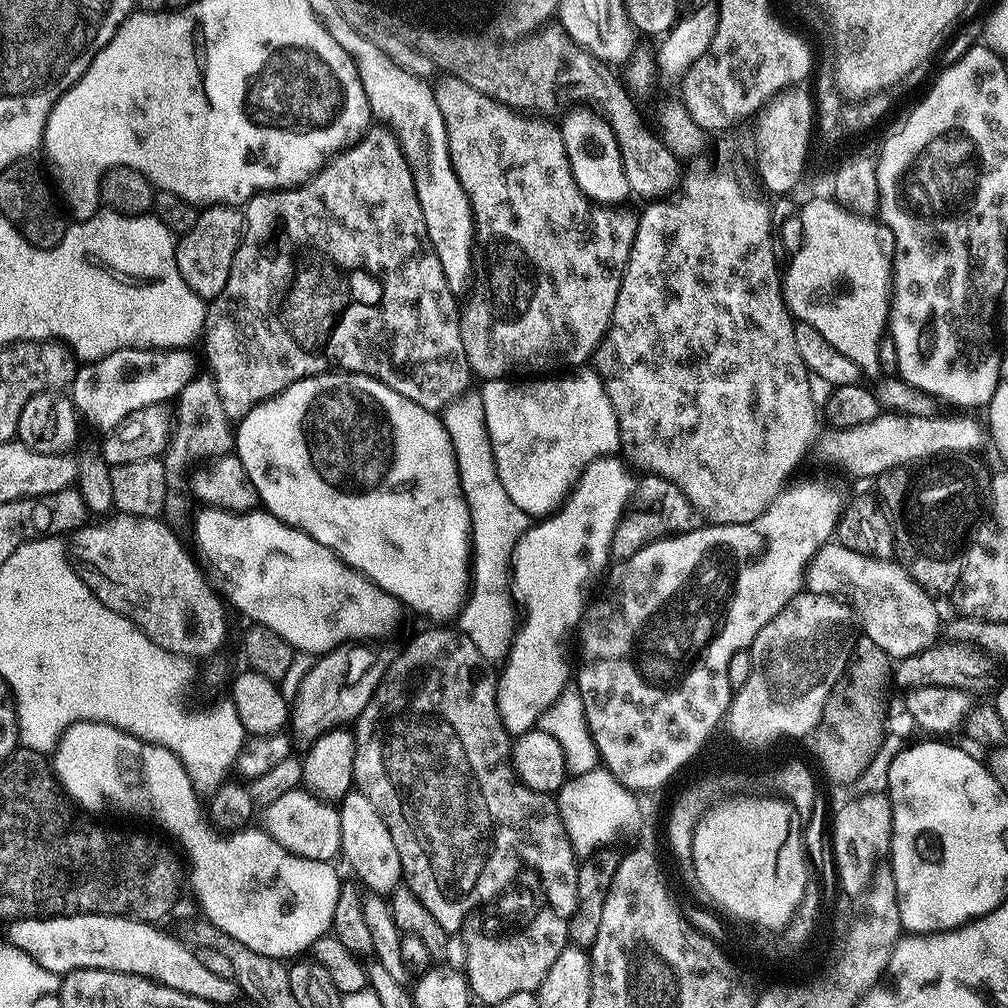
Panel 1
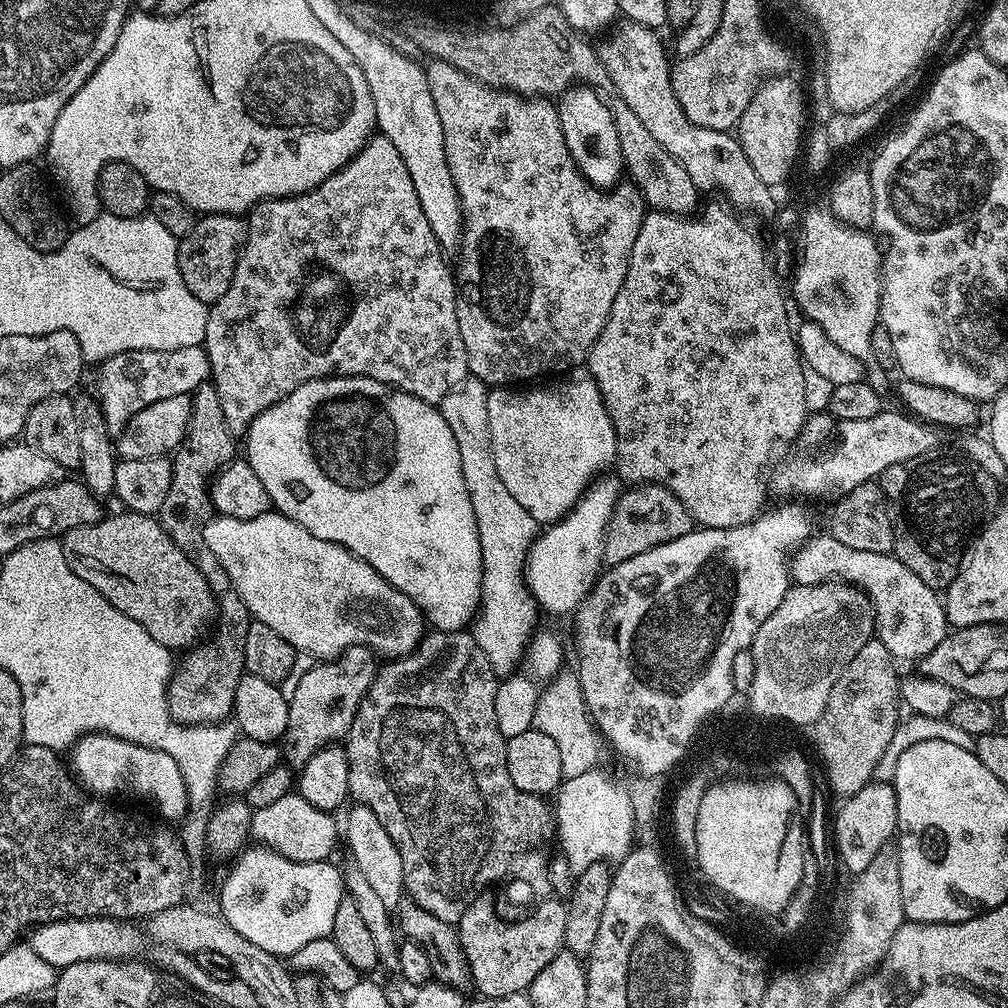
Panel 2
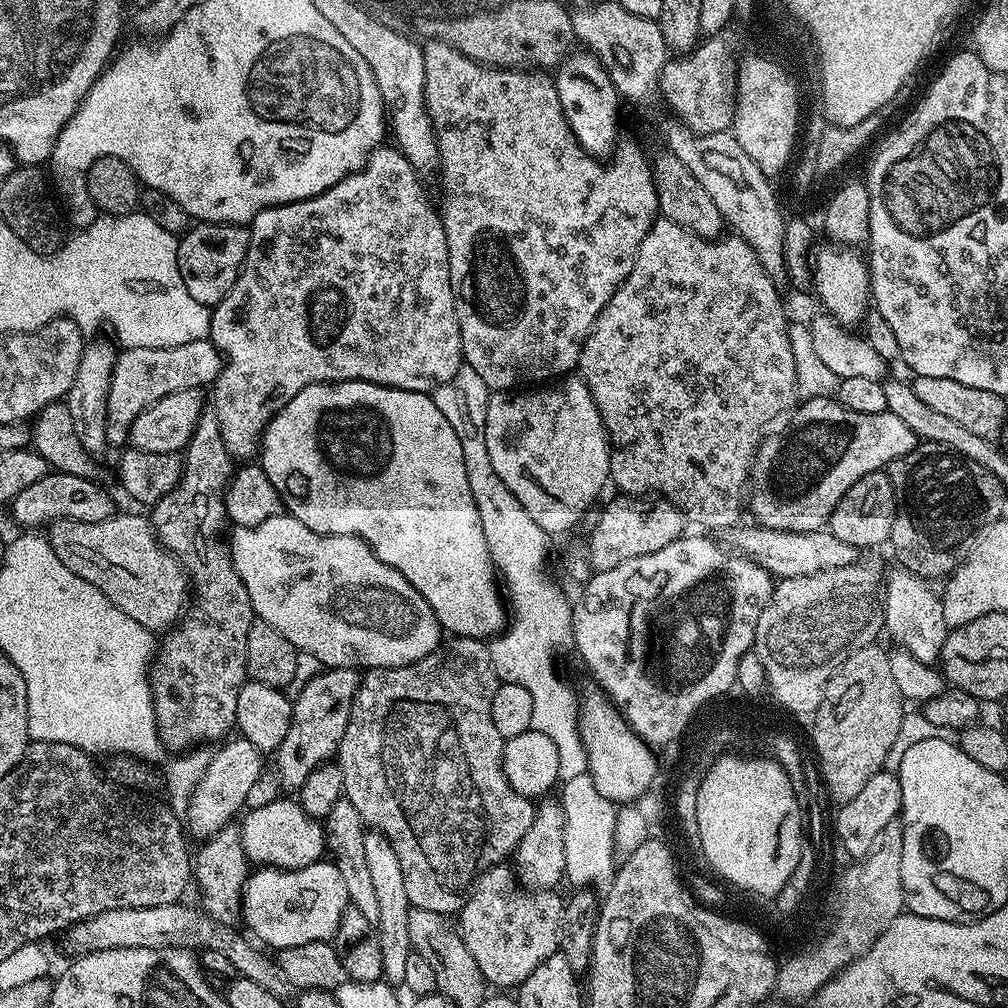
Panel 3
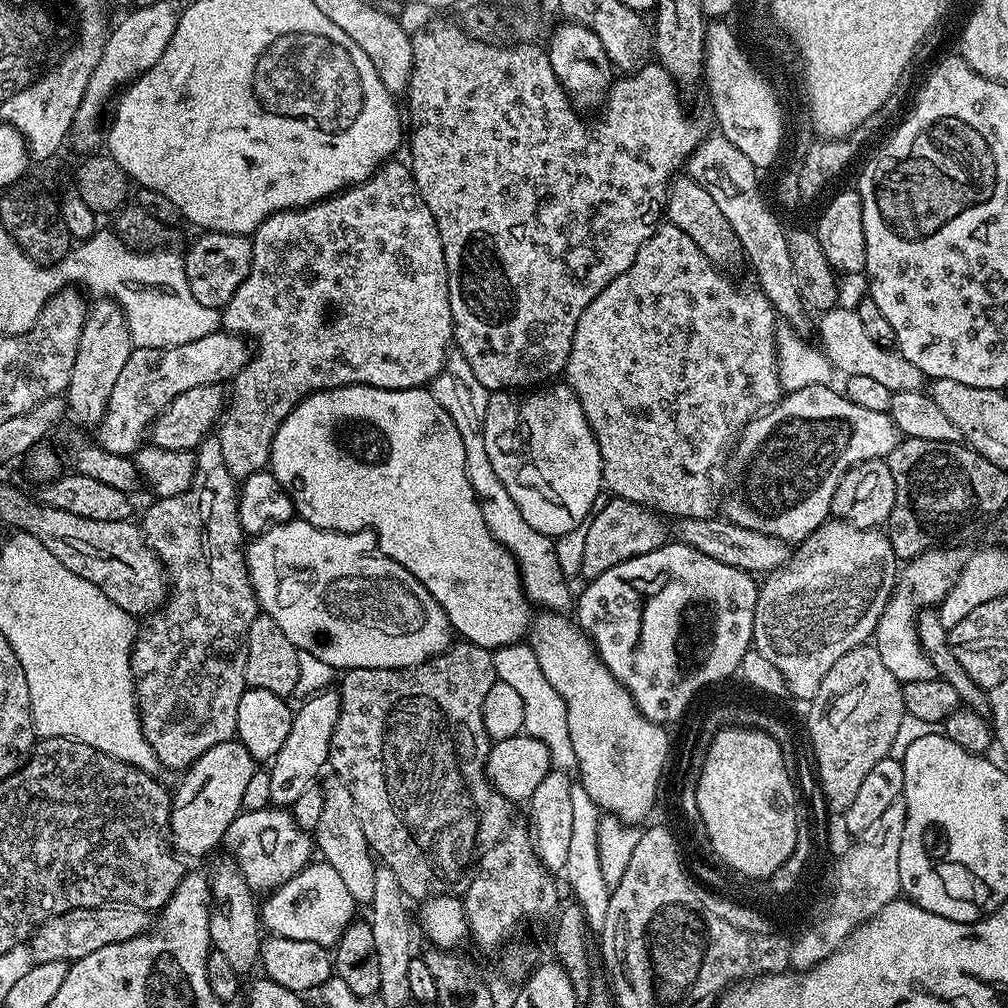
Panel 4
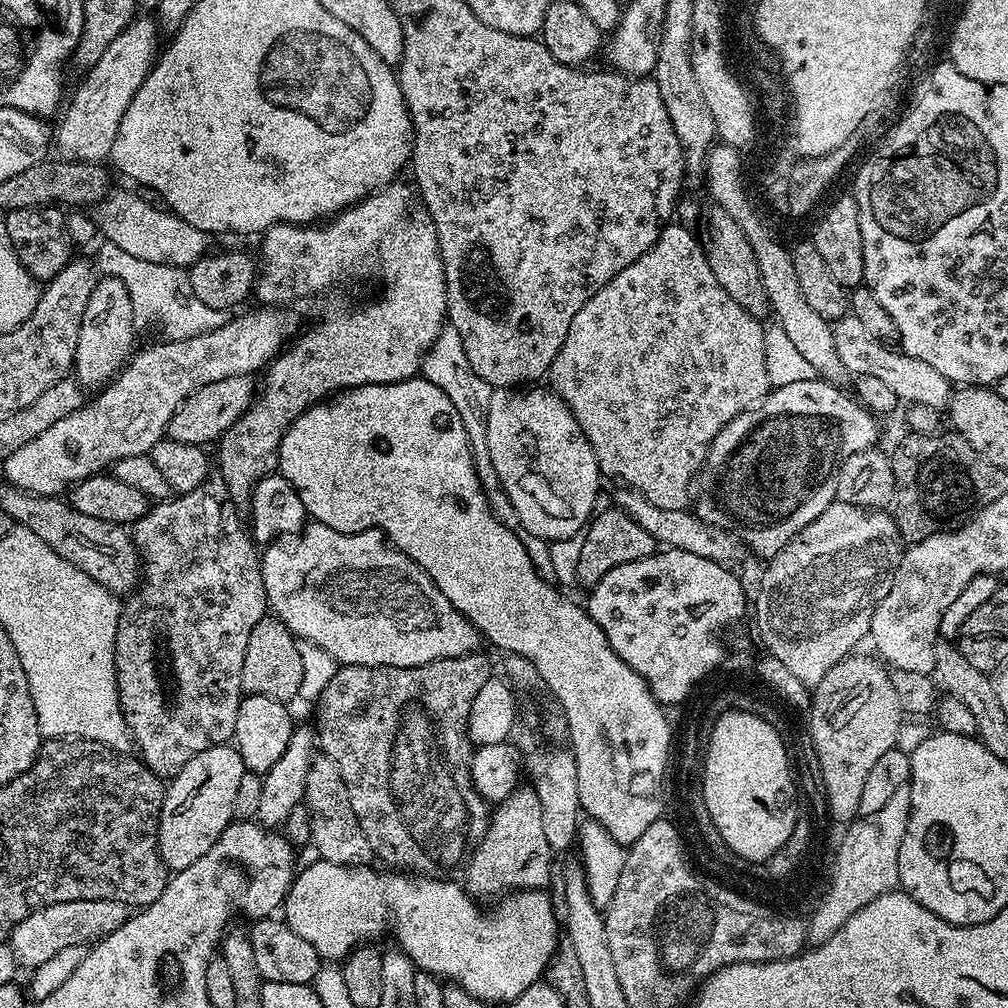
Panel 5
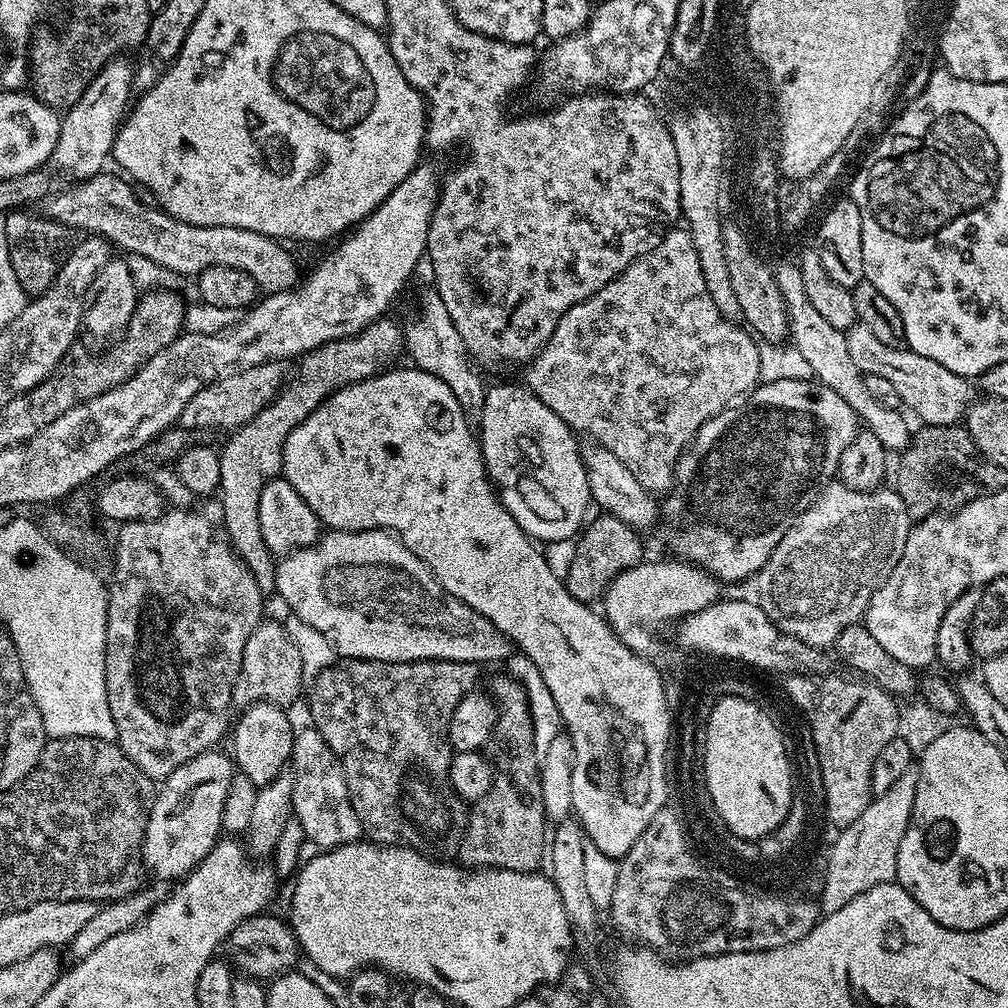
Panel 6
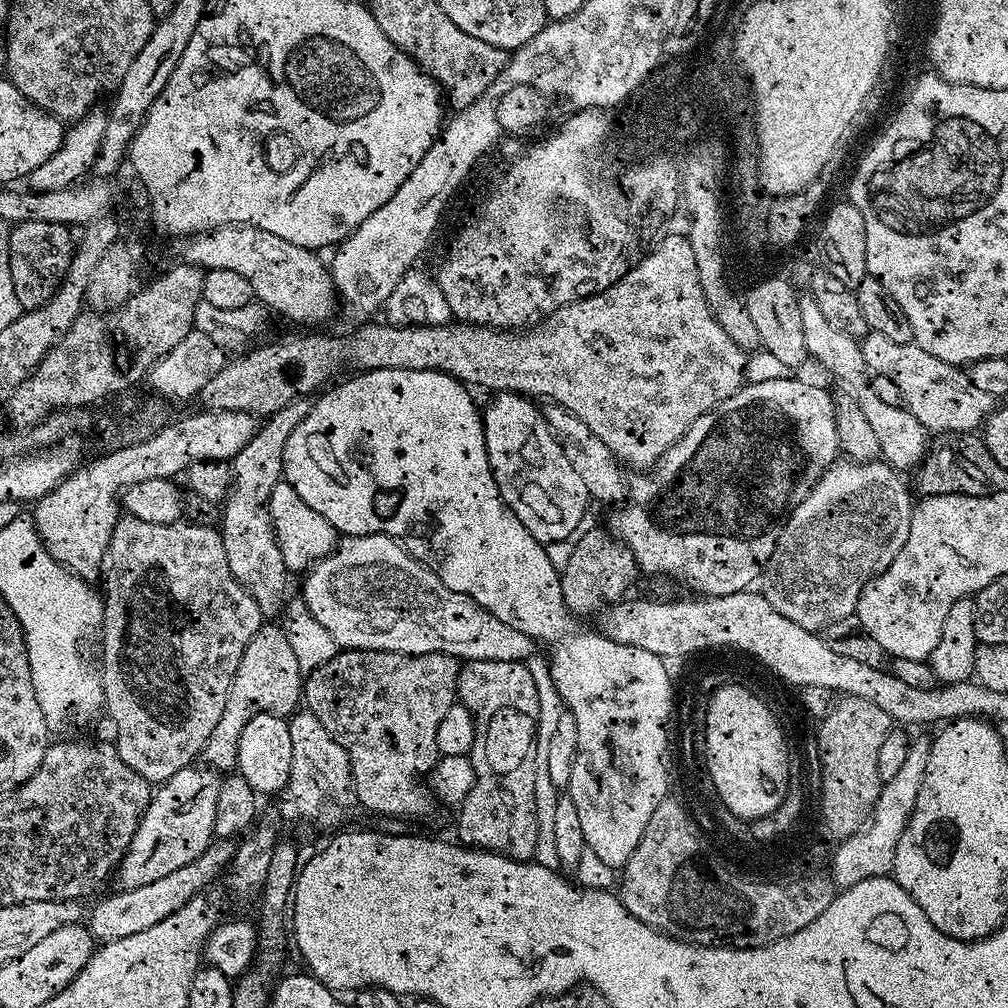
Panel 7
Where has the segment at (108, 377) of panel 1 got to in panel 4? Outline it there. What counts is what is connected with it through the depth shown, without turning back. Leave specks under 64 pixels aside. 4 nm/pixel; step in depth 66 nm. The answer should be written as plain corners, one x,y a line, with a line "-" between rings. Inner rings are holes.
223,330
206,334
206,338
197,338
194,342
186,342
186,346
133,347
130,358
126,358
122,375
118,382
114,382
106,414
98,425
99,446
110,454
132,456
145,443
153,422
162,410
166,410
166,406
170,406
170,402
174,402
174,398
178,398
178,394
186,394
186,390
194,390
194,386
231,381
247,366
249,359
250,348
245,337

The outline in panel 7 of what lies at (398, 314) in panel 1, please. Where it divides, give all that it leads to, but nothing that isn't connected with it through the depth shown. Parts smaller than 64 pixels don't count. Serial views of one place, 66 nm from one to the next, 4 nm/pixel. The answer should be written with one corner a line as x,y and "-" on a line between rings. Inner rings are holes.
301,398
282,406
282,410
272,413
257,427
254,438
238,450
238,454
230,461
232,469
232,487
228,489
226,499
222,504
222,531
220,537
226,546
226,562
230,562
230,574
242,587
246,589
258,604
258,610
265,618
276,618
285,611
286,595
284,591
288,588
290,573
288,567
282,562
282,550
278,550
276,535
270,522
270,510
268,499
270,490
278,483
281,483
284,474
284,451
290,434
310,414
313,401
308,398

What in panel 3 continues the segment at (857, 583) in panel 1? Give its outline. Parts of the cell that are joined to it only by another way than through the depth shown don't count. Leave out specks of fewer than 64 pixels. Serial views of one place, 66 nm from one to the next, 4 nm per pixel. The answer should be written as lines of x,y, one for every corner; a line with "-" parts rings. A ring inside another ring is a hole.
755,522
741,523
731,529
731,547
741,556
748,557
755,564
771,572
773,577
785,580
809,576
819,572
844,570
858,556
858,550
846,542
842,542
831,530
819,532
783,532
773,528
765,528
-
852,560
852,561
851,561
-
899,566
893,567
892,573
887,573
886,579
882,584
882,595
884,598
884,627
887,635
892,635
897,640
899,647
903,651
909,652
914,658
918,658
918,662
929,666
937,663
942,646
946,642
949,634
948,623
946,622
946,614
942,614
942,599
938,595
931,583
925,580
923,576
916,576
909,572
906,568

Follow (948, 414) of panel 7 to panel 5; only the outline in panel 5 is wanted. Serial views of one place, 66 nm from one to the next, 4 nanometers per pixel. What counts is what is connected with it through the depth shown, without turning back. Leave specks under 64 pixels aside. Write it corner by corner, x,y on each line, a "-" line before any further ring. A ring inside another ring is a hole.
852,315
844,316
832,324
834,346
838,349
838,356
842,358
845,373
853,377
862,374
871,374
882,381
885,386
894,390
897,401
908,400
909,405
921,404
935,410
940,410
947,405
953,391
953,385
934,366
926,362
918,362
918,358
910,358
902,350
893,350
887,344
879,344
870,334
866,334
862,322

